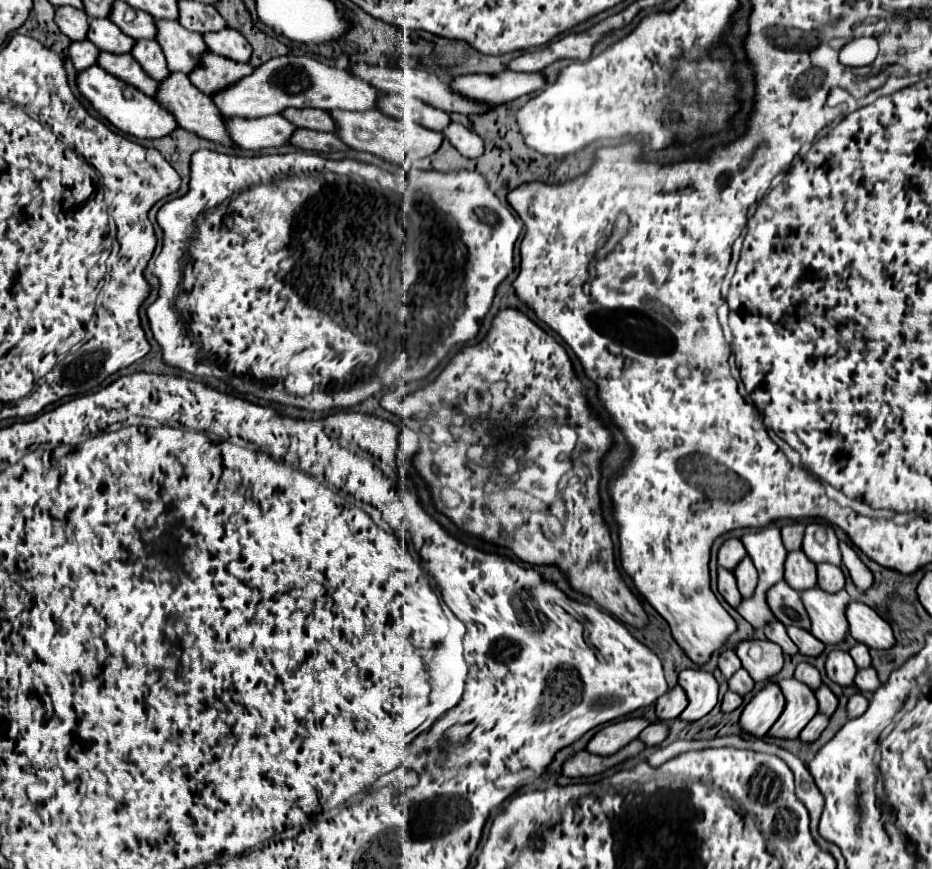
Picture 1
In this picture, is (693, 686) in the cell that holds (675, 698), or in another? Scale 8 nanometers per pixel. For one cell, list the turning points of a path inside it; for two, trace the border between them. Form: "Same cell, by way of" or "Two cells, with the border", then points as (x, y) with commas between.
Two cells, with the border (677, 683), (683, 688), (683, 691), (685, 691), (688, 697), (687, 708), (683, 711), (683, 713), (681, 713), (680, 718)

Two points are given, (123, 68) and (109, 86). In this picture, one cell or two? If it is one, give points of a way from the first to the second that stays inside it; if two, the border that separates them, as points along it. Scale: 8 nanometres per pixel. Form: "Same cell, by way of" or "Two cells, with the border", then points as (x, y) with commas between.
Two cells, with the border (98, 65), (105, 69), (107, 73), (111, 73), (111, 75), (126, 81), (129, 85), (134, 85), (145, 95), (155, 98)

